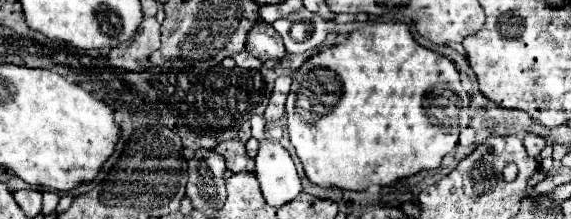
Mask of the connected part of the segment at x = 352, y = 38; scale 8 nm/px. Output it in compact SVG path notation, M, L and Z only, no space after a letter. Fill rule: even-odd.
M375 22L375 24L371 24L371 26L367 28L367 32L355 30L353 34L349 34L347 42L337 44L337 46L331 46L331 48L319 52L317 56L309 58L309 60L293 74L293 84L291 84L291 92L289 92L287 108L285 108L285 112L287 112L287 132L289 132L289 140L291 140L291 144L295 146L295 152L297 152L297 156L299 156L301 164L303 164L305 176L307 176L315 186L335 188L335 190L355 190L355 192L367 190L367 188L373 186L373 184L375 184L375 186L381 186L381 188L393 186L393 184L397 184L401 178L409 178L409 176L413 176L413 174L417 174L417 172L421 172L421 170L439 168L443 156L447 156L447 154L457 146L459 130L461 130L461 128L459 128L459 126L461 126L461 122L459 122L459 108L455 108L453 104L449 104L449 106L435 106L435 102L433 102L435 98L469 100L467 94L465 94L465 90L463 90L463 86L461 86L459 72L457 72L455 64L453 64L449 58L445 58L445 56L441 56L441 54L437 54L437 52L433 52L433 50L427 50L427 48L419 46L419 44L413 40L407 24L403 24L403 22L387 22L387 24ZM441 110L445 110L445 112L457 110L457 118L455 118L455 116L449 118L449 126L447 126L447 122L435 124L435 122L427 116L427 114L445 114L445 112L441 112Z

